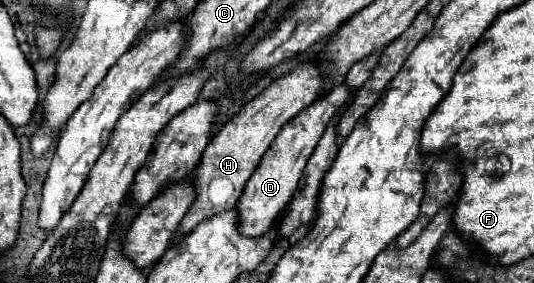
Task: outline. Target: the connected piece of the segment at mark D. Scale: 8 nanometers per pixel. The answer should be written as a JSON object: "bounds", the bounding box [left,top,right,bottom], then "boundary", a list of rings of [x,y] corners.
{"bounds":[236,84,348,238],"boundary":[[[340,84],[334,90],[330,90],[330,94],[326,94],[324,98],[316,100],[314,104],[304,108],[300,114],[296,114],[280,130],[278,138],[274,138],[270,148],[264,152],[258,168],[254,170],[250,180],[246,182],[246,188],[244,188],[244,192],[242,192],[242,196],[240,196],[238,204],[236,204],[238,232],[242,236],[260,238],[260,236],[270,232],[276,218],[284,210],[286,202],[292,198],[294,190],[298,188],[298,182],[300,182],[300,178],[304,174],[304,166],[306,166],[308,158],[312,156],[318,140],[322,138],[328,120],[334,116],[338,106],[342,106],[342,102],[346,102],[346,98],[348,98],[348,90],[346,90],[344,84]]]}

